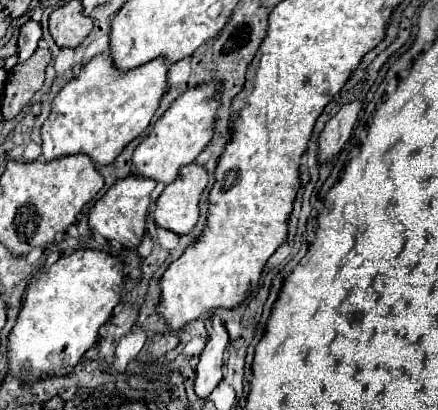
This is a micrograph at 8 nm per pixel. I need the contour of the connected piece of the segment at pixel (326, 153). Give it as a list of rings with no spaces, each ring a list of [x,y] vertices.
[[[354,100],[338,110],[338,114],[326,124],[326,128],[320,134],[318,140],[318,160],[332,160],[350,138],[350,132],[354,128],[354,122],[358,118],[358,112],[362,108],[360,100]]]

